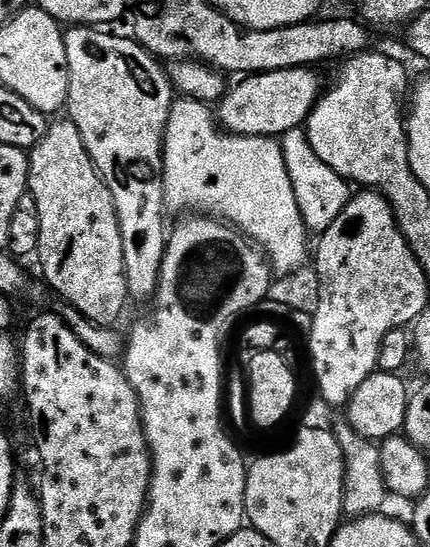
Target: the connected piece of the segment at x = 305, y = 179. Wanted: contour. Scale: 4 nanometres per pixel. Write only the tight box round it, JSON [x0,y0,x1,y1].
[281,127,352,234]

